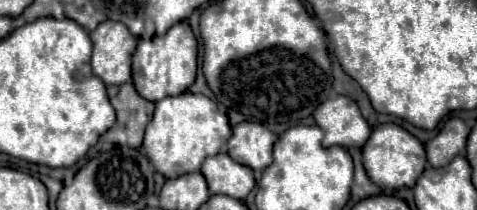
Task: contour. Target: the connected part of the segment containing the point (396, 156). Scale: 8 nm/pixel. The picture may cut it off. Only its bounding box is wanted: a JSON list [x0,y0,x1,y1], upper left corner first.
[362,123,426,189]

